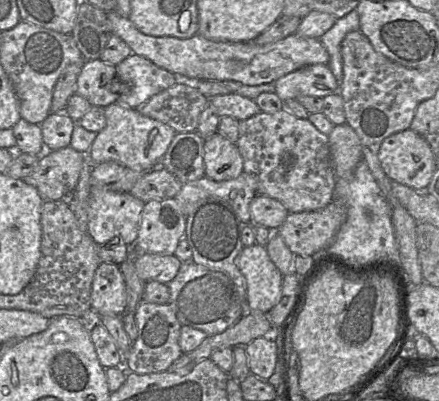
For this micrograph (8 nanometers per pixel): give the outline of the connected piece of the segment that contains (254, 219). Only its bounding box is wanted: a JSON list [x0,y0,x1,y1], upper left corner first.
[250,194,289,231]

